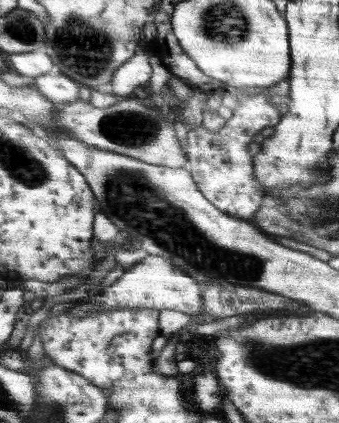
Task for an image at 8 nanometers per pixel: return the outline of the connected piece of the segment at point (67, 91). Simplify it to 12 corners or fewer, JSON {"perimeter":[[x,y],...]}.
{"perimeter":[[42,74],[34,88],[50,102],[72,103],[80,84],[69,76]]}

